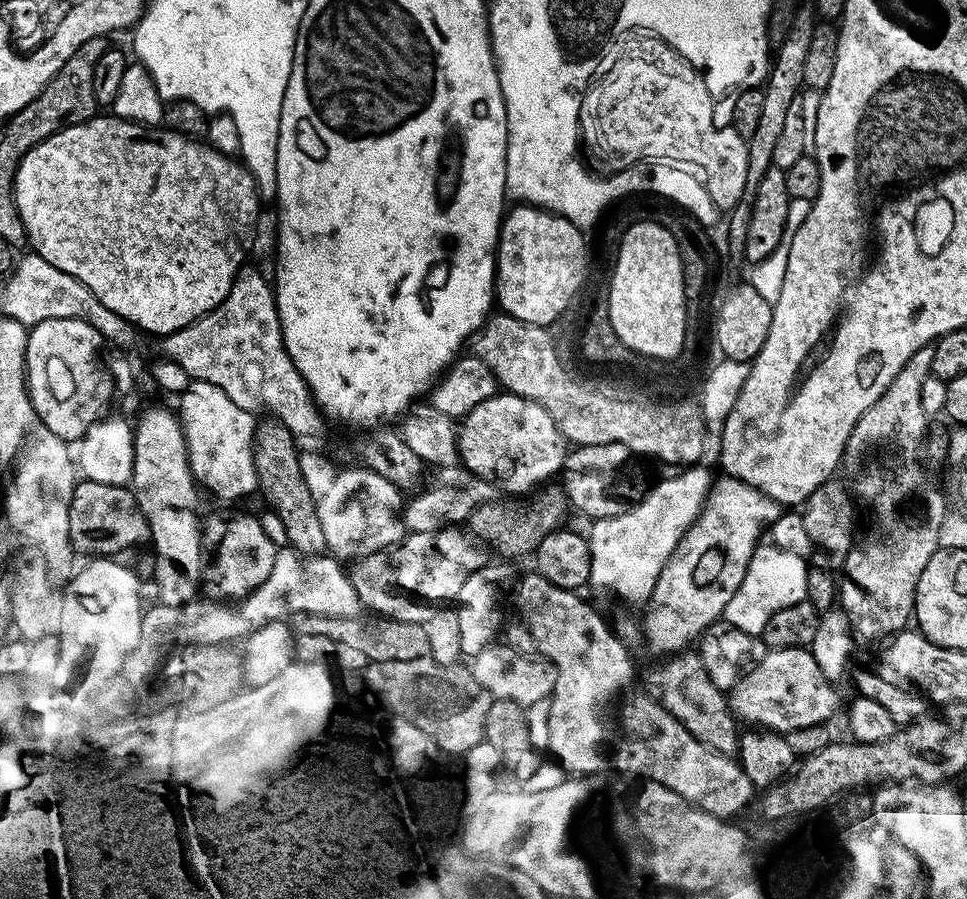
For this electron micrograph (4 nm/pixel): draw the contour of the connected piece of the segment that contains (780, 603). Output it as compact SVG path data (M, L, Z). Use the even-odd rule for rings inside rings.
M792 510L785 512L767 529L766 540L772 544L765 543L757 547L748 563L746 578L742 580L742 586L728 603L723 615L731 627L759 637L763 637L768 623L780 610L805 600L810 565L808 560L804 561L803 556L803 552L810 548L803 515Z

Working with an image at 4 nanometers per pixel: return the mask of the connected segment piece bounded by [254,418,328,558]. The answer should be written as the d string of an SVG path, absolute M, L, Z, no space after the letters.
M263 419L257 425L254 456L255 472L258 474L257 487L261 494L263 492L267 502L273 507L271 509L274 514L279 518L285 541L289 545L292 544L301 557L327 555L326 534L323 533L317 507L314 506L314 500L302 475L300 450L296 438L279 420Z

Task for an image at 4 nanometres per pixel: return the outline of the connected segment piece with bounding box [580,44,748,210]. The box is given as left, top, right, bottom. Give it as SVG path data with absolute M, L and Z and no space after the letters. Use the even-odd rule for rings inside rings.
M644 44L644 48L636 48L636 52L628 52L628 60L624 60L624 64L620 64L608 80L595 82L589 87L580 107L580 126L585 145L596 143L598 151L628 160L624 162L673 160L676 166L700 168L696 170L701 172L707 193L716 208L731 210L742 198L748 165L746 141L731 127L713 130L708 94L704 92L700 79L692 76L692 68L688 68L680 56L672 56L672 52L668 52L668 48L660 48L660 44Z

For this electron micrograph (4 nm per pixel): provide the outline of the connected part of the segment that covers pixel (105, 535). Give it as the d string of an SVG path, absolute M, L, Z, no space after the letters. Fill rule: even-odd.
M97 484L92 488L92 497L84 504L84 513L79 513L74 524L74 540L92 556L124 556L144 543L151 541L152 530L142 506L136 501L135 491L127 487Z

